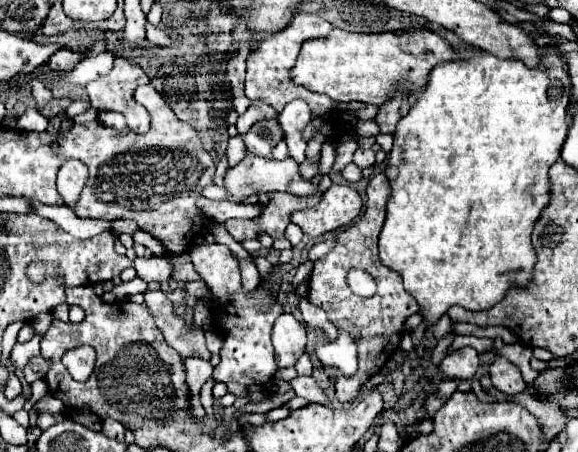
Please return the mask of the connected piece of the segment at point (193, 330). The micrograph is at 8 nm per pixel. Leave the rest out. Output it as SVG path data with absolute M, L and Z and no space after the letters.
M162 290L144 292L148 310L156 318L158 328L162 330L168 344L178 350L184 358L202 358L210 360L210 350L206 348L204 330L194 322L186 322L182 316L174 312L172 302L166 298Z

